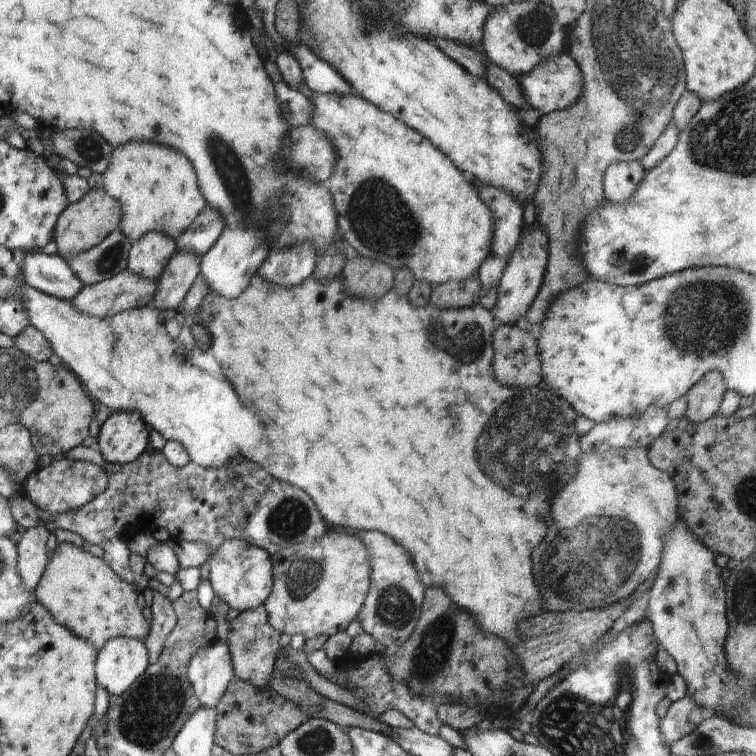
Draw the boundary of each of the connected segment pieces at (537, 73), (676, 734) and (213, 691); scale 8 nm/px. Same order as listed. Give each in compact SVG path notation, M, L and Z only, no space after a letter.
M560 53L556 56L542 59L526 74L516 76L528 106L535 108L540 115L568 108L580 96L583 78L578 63L568 54Z
M684 698L671 704L667 714L660 720L660 732L665 745L671 746L690 731L693 731L704 719L706 713L691 698Z
M218 639L200 649L187 666L187 679L196 698L205 707L213 709L234 677L229 645Z

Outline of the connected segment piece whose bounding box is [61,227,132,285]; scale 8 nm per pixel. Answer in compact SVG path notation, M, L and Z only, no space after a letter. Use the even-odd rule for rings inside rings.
M116 227L103 241L84 252L61 256L84 285L116 276L127 268L132 241Z

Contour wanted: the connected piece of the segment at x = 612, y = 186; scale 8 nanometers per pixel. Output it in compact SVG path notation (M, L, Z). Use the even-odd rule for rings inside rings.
M638 161L611 164L603 176L605 198L610 203L621 203L632 196L646 171Z

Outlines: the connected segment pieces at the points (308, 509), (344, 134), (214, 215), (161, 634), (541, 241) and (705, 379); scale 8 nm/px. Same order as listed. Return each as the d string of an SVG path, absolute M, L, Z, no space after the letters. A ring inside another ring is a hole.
M159 450L144 451L136 461L126 463L117 467L115 464L106 463L105 473L107 474L107 487L102 494L74 510L67 513L49 513L37 507L28 497L23 494L14 493L10 496L11 513L16 521L19 521L22 529L26 530L32 526L44 525L49 531L57 528L70 530L80 534L86 542L98 545L104 549L104 559L110 568L126 582L132 584L136 577L129 565L128 541L122 537L122 530L128 526L128 522L138 522L138 504L140 504L140 516L144 518L154 518L154 508L156 508L156 518L160 518L160 528L165 528L169 532L170 541L187 540L192 542L203 542L210 550L210 556L226 539L245 540L248 544L263 548L272 558L277 552L291 544L298 544L304 541L313 543L324 534L328 534L331 528L322 520L318 508L314 506L312 498L302 492L300 488L280 482L266 474L258 464L236 455L231 458L223 467L206 467L190 461L183 467L172 466Z
M314 93L310 100L312 103L312 112L308 125L312 125L317 131L323 132L332 144L334 152L336 152L336 166L334 166L330 178L328 178L328 184L330 184L328 188L332 188L332 198L334 198L334 206L336 206L336 212L338 212L337 228L342 232L344 240L352 246L351 252L358 252L363 257L379 260L391 266L394 272L400 268L408 267L414 273L416 279L424 280L433 287L449 280L461 281L469 279L472 273L477 274L479 266L490 248L493 237L493 218L489 208L477 195L477 188L475 184L472 184L472 179L456 168L441 150L436 149L419 132L405 125L404 122L396 120L396 117L392 116L389 112L376 108L376 105L373 105L361 96L357 96L354 93L342 96L330 93Z
M206 205L193 223L175 240L177 250L188 249L202 256L220 238L225 229L221 212L212 205Z
M154 590L152 609L152 622L150 630L145 638L145 647L150 664L152 664L162 652L164 641L174 628L177 618L173 606L164 591Z
M535 220L529 226L525 225L515 251L498 282L497 301L494 307L497 324L516 324L519 318L526 314L540 290L549 257L548 250L548 237L543 224L541 226L538 220Z
M709 371L687 392L684 416L690 423L701 423L718 414L727 387L720 371Z

